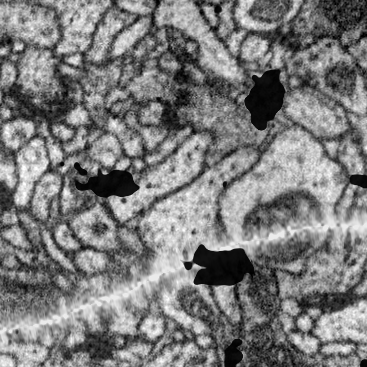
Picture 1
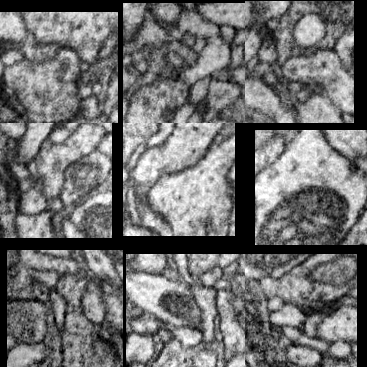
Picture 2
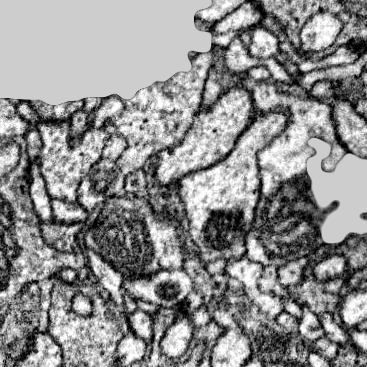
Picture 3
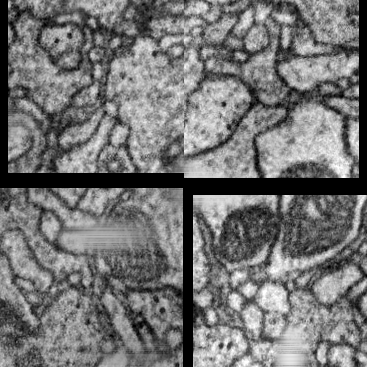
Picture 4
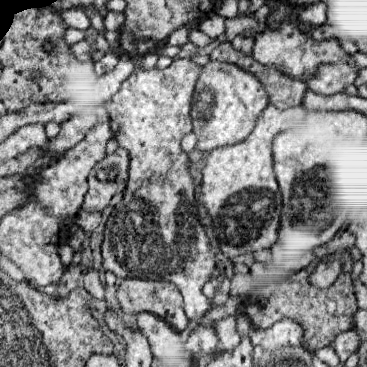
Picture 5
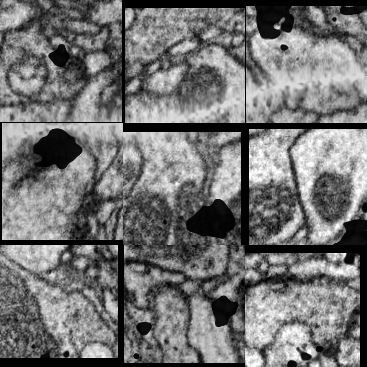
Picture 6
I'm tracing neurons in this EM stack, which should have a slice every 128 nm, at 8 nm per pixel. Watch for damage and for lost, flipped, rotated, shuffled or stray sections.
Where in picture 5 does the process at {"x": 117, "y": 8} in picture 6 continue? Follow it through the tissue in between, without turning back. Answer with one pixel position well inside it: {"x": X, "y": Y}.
{"x": 115, "y": 20}

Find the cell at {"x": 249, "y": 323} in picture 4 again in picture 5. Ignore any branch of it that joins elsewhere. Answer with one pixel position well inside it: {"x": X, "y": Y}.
{"x": 240, "y": 361}

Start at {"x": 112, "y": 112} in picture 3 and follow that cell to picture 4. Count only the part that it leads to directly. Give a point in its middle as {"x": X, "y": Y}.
{"x": 79, "y": 133}

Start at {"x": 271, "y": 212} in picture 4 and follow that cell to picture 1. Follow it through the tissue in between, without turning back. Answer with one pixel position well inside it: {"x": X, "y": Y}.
{"x": 185, "y": 226}

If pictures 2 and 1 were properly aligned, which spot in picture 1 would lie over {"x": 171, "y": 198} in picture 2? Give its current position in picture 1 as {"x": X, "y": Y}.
{"x": 177, "y": 208}

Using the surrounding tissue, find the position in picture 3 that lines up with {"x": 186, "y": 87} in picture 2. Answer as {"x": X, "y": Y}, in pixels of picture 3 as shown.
{"x": 186, "y": 84}

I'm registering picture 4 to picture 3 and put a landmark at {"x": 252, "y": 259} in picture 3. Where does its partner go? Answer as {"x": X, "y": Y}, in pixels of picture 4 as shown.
{"x": 261, "y": 270}

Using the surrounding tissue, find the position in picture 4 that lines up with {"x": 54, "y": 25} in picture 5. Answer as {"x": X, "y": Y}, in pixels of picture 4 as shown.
{"x": 61, "y": 14}

